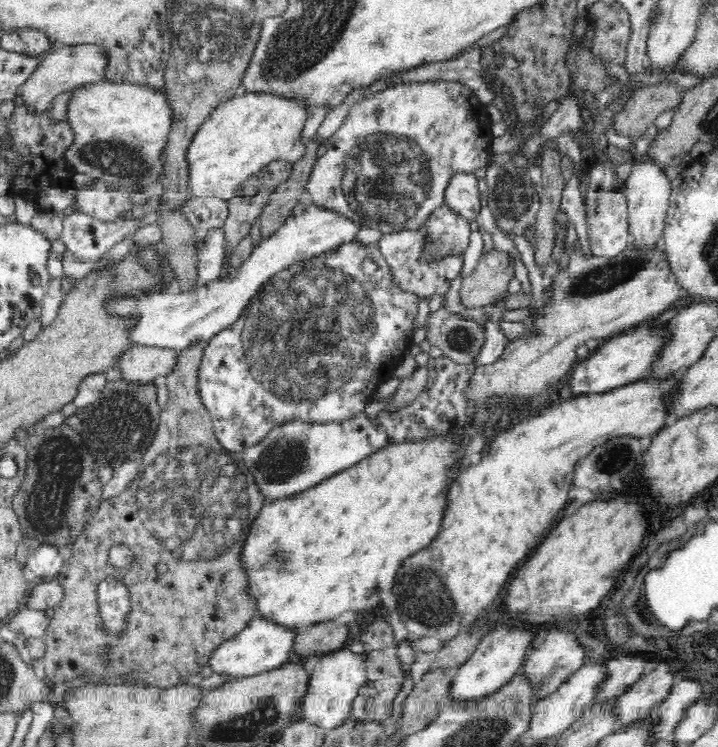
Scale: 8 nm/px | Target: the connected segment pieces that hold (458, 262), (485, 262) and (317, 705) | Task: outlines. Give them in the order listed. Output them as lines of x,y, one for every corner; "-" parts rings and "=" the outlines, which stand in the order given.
406,228
393,233
383,233
378,240
382,255
386,257
390,269
393,271
395,282
404,290
414,291
420,298
428,298
433,294
444,296
451,287
451,282
462,274
465,265
464,255
458,253
434,254
428,259
424,257
424,250
428,244
428,233
425,228
=
494,248
486,252
480,257
474,271
462,280
460,304
464,308
482,308
494,304
515,278
513,267
508,253
=
348,647
320,656
310,674
306,697
302,700
301,719
308,724
332,730
350,718
354,700
367,681
367,665
361,654
354,654

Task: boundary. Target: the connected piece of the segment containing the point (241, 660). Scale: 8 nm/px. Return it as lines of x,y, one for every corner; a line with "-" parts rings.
257,615
242,633
221,644
213,653
208,665
215,673
227,675
230,679
276,670
289,663
290,655
295,650
295,639
299,634
300,631

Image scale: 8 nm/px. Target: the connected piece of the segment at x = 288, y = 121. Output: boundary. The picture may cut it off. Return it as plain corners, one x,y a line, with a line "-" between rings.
246,91
226,99
199,126
190,144
191,194
227,202
236,196
239,184
249,182
270,162
297,162
306,152
302,132
308,120
308,110
310,106
293,95
279,95
270,91

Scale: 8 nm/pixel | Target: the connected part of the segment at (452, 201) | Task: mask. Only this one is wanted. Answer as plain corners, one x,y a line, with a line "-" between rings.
472,173
456,174
445,190
445,205
469,221
480,216
482,202
478,188
478,178

